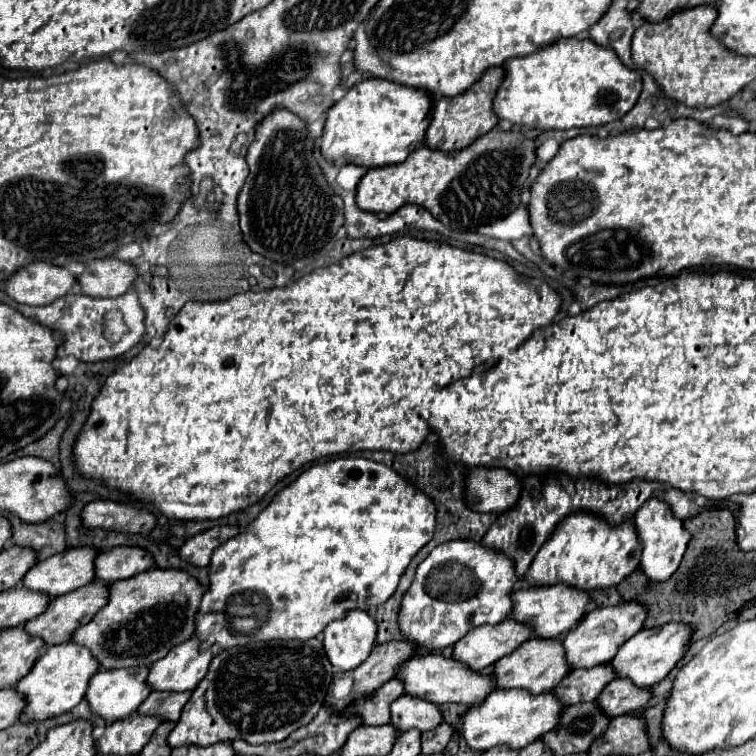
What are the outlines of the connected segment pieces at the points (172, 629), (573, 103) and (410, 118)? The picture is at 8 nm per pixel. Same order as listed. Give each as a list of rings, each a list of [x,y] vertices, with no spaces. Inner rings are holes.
[[[152,568],[144,574],[118,580],[110,588],[108,604],[92,618],[92,622],[76,630],[72,642],[90,648],[104,670],[152,666],[176,644],[194,636],[194,620],[206,590],[208,588],[192,574],[174,568]]]
[[[582,36],[562,38],[534,54],[512,58],[504,64],[504,70],[506,70],[506,78],[494,100],[496,114],[504,120],[510,120],[514,126],[532,126],[538,130],[588,128],[588,126],[602,126],[620,120],[628,110],[634,108],[642,92],[640,74],[626,68],[612,48],[598,46],[596,42]]]
[[[368,78],[350,88],[350,92],[328,110],[326,128],[320,138],[322,156],[332,162],[344,158],[346,162],[362,164],[366,168],[404,162],[412,150],[424,144],[424,132],[432,120],[430,112],[430,92],[384,78]]]

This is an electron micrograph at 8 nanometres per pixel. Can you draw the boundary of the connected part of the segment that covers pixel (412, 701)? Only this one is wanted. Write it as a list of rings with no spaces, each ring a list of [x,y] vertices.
[[[408,694],[394,700],[390,710],[392,710],[392,724],[398,728],[398,732],[406,732],[410,728],[426,732],[442,722],[442,710],[436,704]]]

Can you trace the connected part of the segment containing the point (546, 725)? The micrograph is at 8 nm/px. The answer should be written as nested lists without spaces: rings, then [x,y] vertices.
[[[522,688],[514,690],[494,690],[484,704],[472,706],[464,714],[462,734],[472,750],[490,750],[500,744],[508,744],[510,748],[524,748],[530,742],[536,742],[546,732],[556,728],[560,716],[564,712],[564,702],[554,692],[532,694]]]

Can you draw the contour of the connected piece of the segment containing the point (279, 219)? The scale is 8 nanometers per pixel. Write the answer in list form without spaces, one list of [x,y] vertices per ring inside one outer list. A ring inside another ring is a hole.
[[[278,106],[268,116],[264,116],[264,120],[256,124],[256,136],[248,146],[246,162],[250,166],[250,174],[238,194],[238,214],[244,240],[252,252],[272,262],[292,266],[298,260],[320,254],[338,238],[338,232],[344,226],[344,200],[328,184],[320,164],[316,162],[314,138],[308,136],[306,122],[298,114]]]

